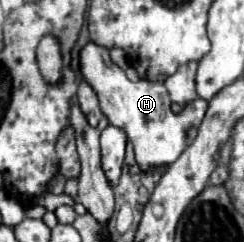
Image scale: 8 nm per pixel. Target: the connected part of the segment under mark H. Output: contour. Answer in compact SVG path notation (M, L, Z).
M89 42L81 48L79 70L85 82L95 90L101 104L101 112L109 118L109 124L125 130L127 138L133 142L137 164L141 168L175 162L185 150L185 130L189 126L199 126L207 112L207 100L197 98L187 104L181 114L173 114L171 102L167 100L167 88L161 82L131 82L125 72L117 64L113 64L113 60L109 58L109 50L95 42Z

